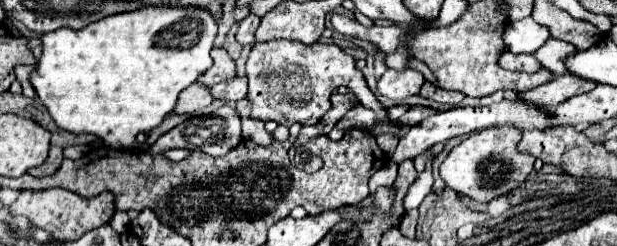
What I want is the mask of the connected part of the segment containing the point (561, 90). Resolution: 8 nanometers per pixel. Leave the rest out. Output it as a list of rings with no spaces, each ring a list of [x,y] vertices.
[[[559,75],[555,81],[543,83],[541,87],[535,87],[531,91],[519,93],[517,99],[541,109],[551,109],[559,103],[563,103],[565,99],[579,95],[579,93],[587,93],[595,87],[595,83],[587,83],[583,79],[575,79],[575,75]]]

